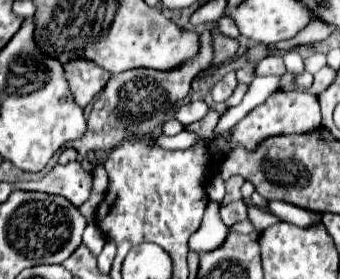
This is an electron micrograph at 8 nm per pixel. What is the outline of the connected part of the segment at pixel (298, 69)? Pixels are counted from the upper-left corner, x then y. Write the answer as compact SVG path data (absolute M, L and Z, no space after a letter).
M286 53L286 69L294 75L294 77L298 77L298 75L302 75L304 73L304 67L302 67L302 57L298 55L298 53Z

